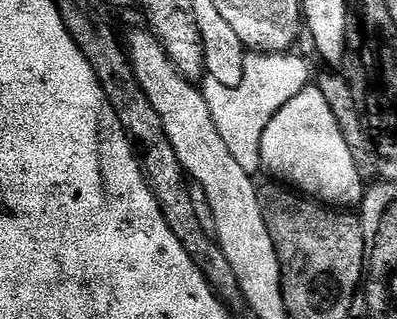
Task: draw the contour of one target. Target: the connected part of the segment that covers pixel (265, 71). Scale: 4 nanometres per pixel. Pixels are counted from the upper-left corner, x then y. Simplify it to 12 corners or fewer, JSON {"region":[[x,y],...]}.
{"region":[[251,52],[237,86],[200,85],[221,140],[251,175],[264,129],[311,82],[294,54]]}

